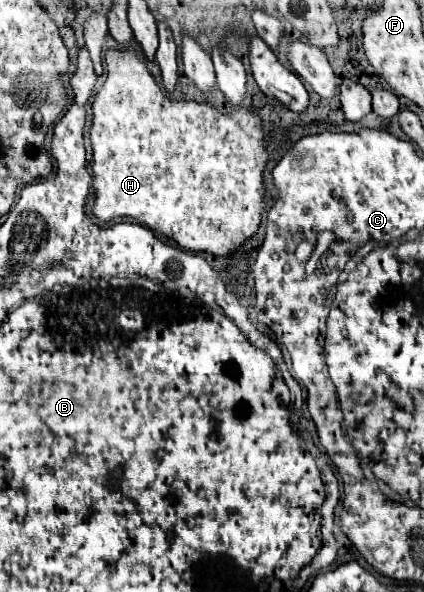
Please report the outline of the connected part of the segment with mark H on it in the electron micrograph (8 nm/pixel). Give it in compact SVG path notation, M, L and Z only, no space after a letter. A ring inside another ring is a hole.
M107 50L105 62L109 66L107 80L101 86L101 90L95 94L95 100L91 104L93 126L89 132L89 140L93 146L93 166L91 166L93 168L93 188L95 188L93 214L103 222L109 222L113 218L133 218L135 222L175 240L179 248L191 250L191 252L207 252L213 256L229 256L235 250L239 250L259 230L261 214L267 206L267 190L265 190L265 180L263 180L263 168L269 160L269 154L265 148L263 122L257 116L257 112L247 110L247 108L239 108L239 110L231 110L231 112L223 114L221 110L217 110L213 100L199 100L197 102L197 100L183 100L183 98L169 96L163 88L159 88L159 84L155 82L155 78L147 70L145 58L139 58L135 50Z

